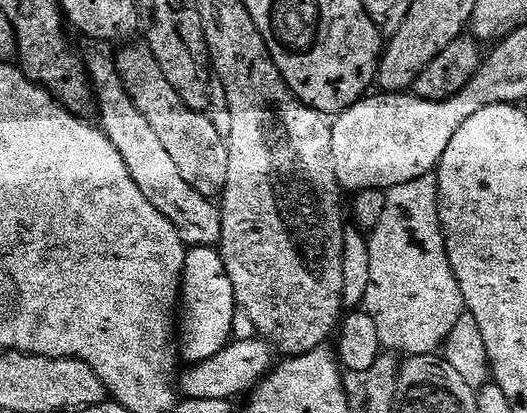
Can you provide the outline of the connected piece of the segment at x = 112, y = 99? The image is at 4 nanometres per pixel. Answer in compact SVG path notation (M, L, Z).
M94 53L88 57L90 70L90 84L96 98L96 111L102 115L100 128L106 134L106 138L120 151L120 159L128 167L132 179L136 179L136 187L144 191L144 199L160 211L177 227L182 240L187 246L209 245L217 246L222 240L222 211L211 198L200 195L180 175L176 163L168 155L168 150L160 143L156 130L148 124L148 119L140 115L140 107L128 95L128 91L120 75L118 66L113 60L110 61L102 53Z

